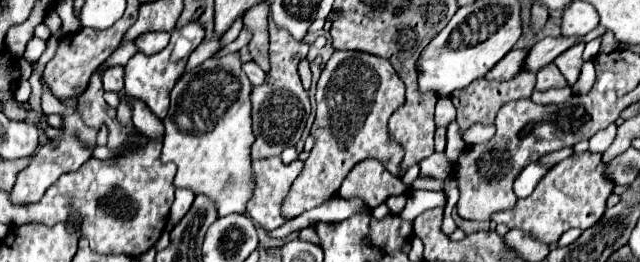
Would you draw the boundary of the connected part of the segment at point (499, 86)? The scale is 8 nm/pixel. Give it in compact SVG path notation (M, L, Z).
M521 72L509 82L487 82L485 78L481 78L481 80L471 82L471 86L455 90L451 96L453 96L453 104L457 108L457 124L459 124L461 134L465 134L465 130L469 130L473 124L493 124L495 114L499 112L499 108L503 104L521 100L521 98L531 98L533 86L535 86L535 74Z

